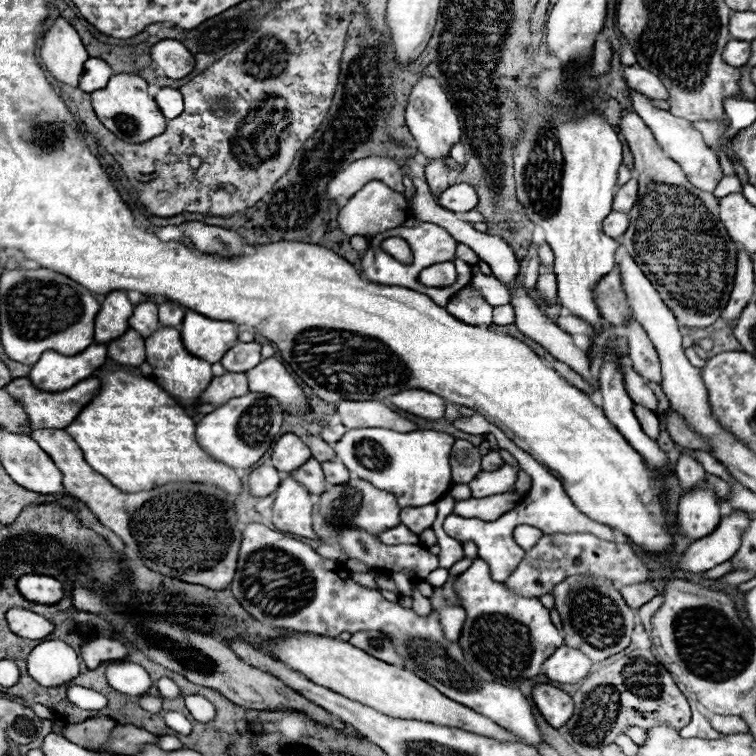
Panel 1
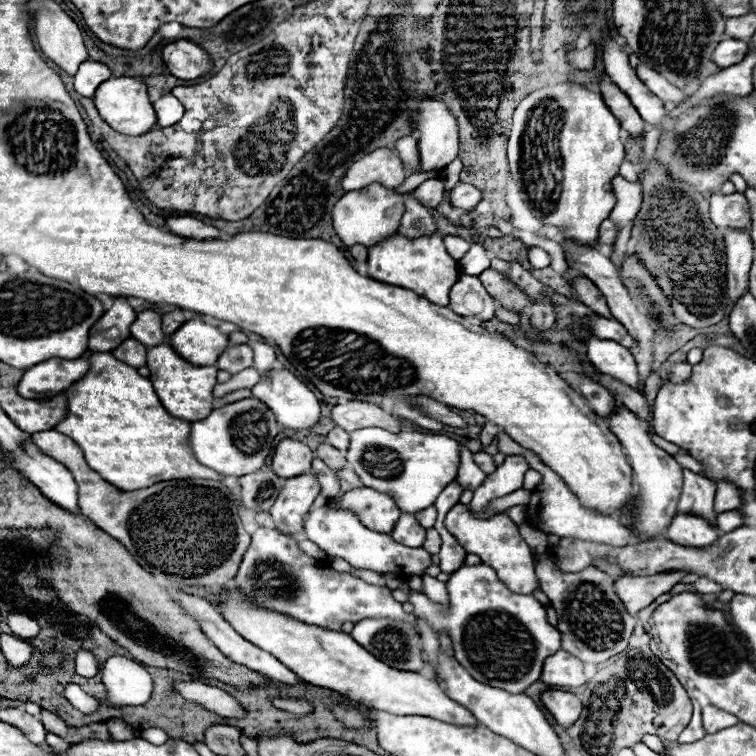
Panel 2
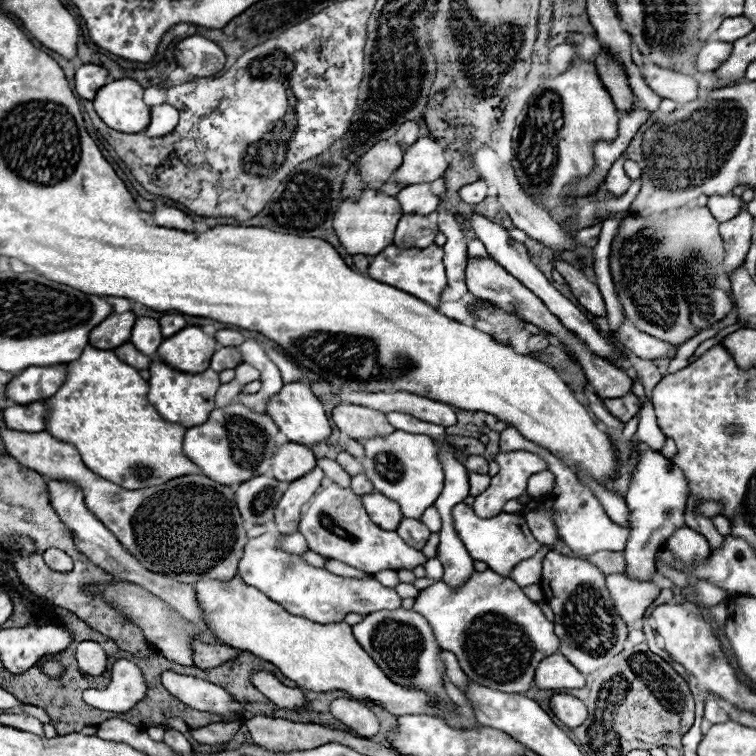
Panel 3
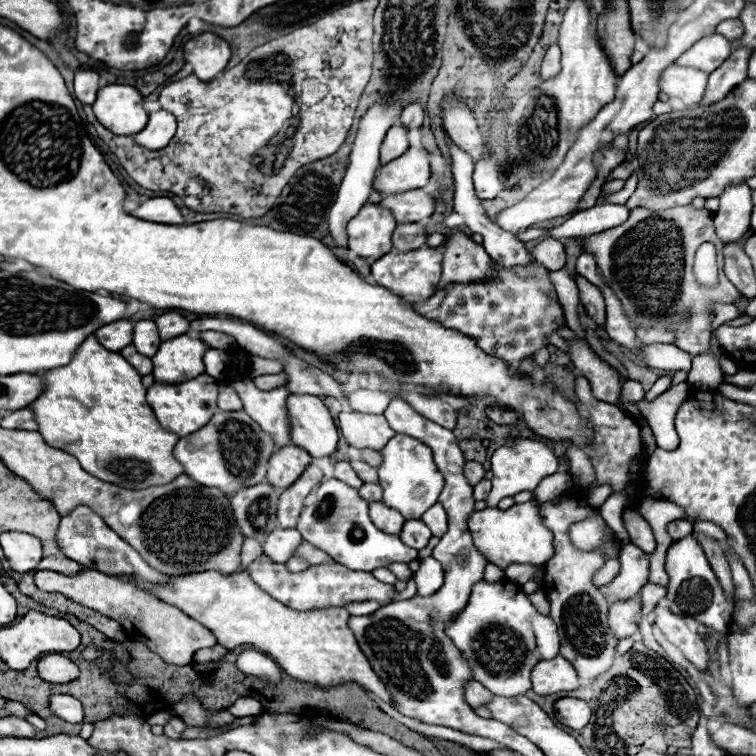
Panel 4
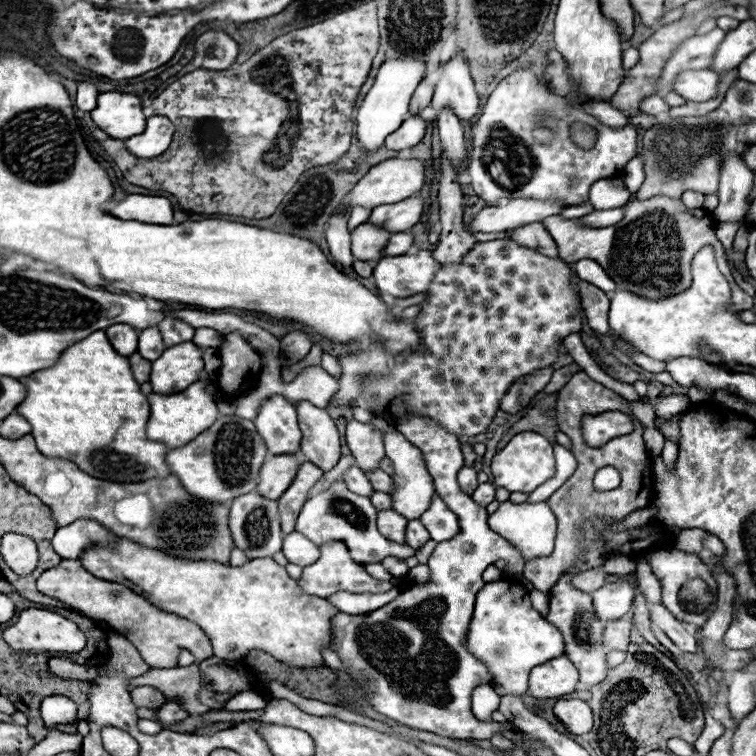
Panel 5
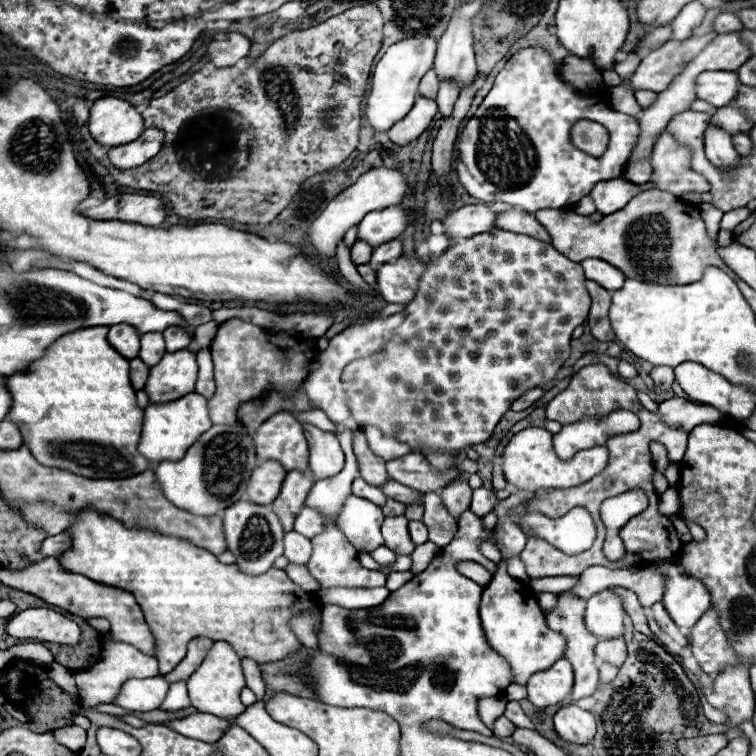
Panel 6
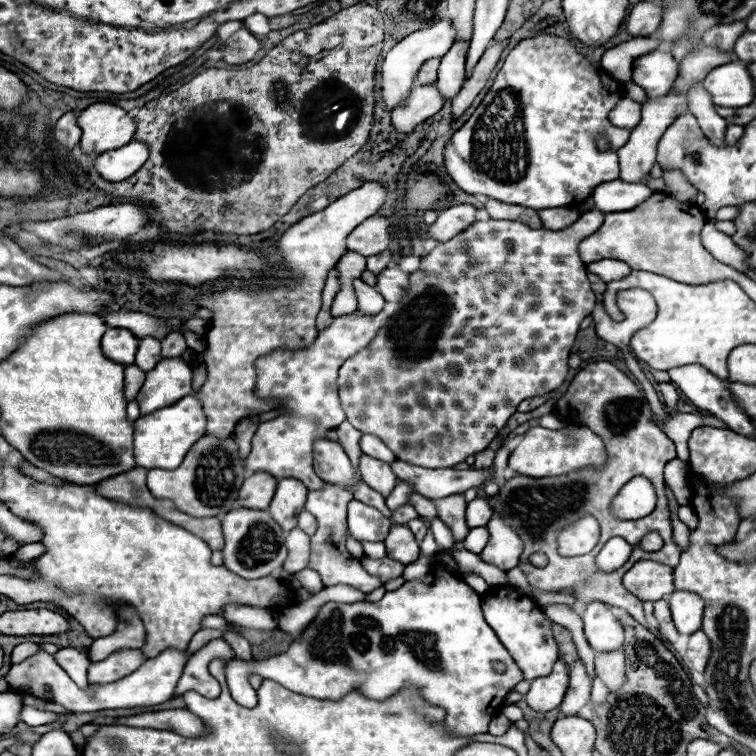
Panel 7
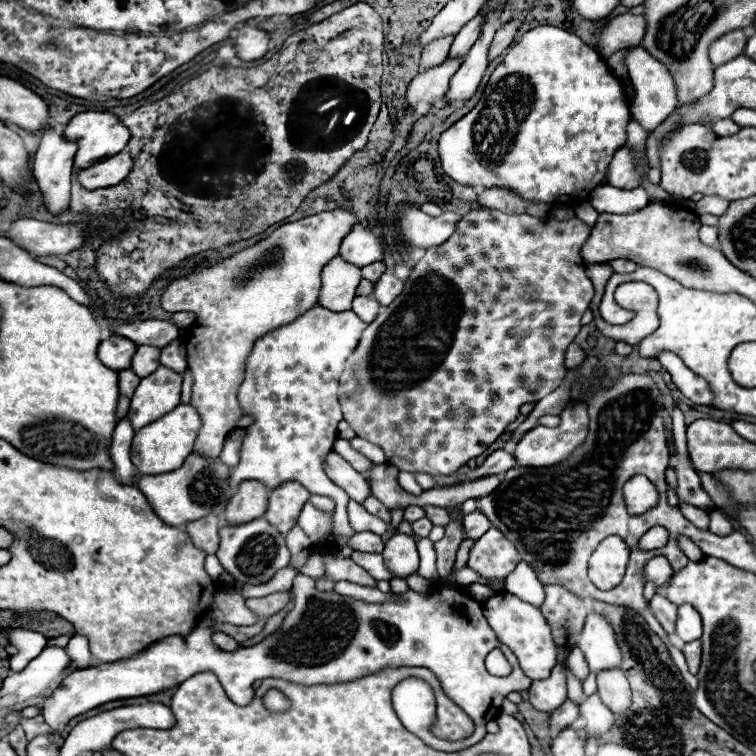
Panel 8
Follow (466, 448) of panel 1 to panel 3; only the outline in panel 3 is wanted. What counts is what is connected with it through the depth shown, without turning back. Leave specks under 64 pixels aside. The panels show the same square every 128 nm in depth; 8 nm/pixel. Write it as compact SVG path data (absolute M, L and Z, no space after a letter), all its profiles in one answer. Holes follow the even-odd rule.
M468 472L468 482L470 482L470 496L476 496L480 494L480 490L486 490L488 488L488 482L490 482L490 476L486 474L476 474L476 472Z

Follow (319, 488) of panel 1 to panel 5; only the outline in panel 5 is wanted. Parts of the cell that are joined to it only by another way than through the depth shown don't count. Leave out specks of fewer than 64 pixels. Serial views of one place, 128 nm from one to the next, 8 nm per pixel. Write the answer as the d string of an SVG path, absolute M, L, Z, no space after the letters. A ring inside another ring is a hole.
M352 466L352 468L348 468L348 470L344 472L344 482L346 482L346 486L348 486L352 492L356 492L356 494L360 494L360 496L368 496L368 494L374 492L374 488L370 486L368 478L364 476L364 472L362 472L360 468L356 468L356 466Z

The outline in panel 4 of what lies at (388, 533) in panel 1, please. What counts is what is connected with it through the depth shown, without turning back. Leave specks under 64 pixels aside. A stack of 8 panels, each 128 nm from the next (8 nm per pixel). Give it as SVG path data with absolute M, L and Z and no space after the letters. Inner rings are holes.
M406 520L402 526L402 532L400 532L400 538L404 544L416 546L416 550L422 550L422 548L426 548L428 540L432 538L432 532L422 520Z

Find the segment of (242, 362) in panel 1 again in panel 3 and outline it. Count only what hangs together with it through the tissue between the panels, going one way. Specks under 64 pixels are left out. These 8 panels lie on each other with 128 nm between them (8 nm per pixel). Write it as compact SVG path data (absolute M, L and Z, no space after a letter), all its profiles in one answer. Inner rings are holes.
M222 346L214 356L212 356L212 370L220 372L220 370L234 370L236 366L240 366L244 362L240 350L236 346Z

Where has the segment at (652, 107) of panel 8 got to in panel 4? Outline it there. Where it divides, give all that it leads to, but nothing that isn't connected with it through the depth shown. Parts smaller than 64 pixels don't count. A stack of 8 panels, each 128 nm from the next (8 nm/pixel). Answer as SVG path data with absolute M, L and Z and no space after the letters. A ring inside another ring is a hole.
M720 34L704 36L700 42L696 42L690 50L686 50L676 64L680 66L692 66L704 72L714 72L728 56L730 56L730 42Z

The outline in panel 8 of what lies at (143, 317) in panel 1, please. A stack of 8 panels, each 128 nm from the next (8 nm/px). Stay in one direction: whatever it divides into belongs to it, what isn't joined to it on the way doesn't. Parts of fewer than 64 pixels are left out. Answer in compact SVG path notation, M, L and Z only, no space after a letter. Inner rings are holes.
M138 346L138 352L132 358L132 370L140 378L152 374L160 366L158 356L160 356L160 348L154 348L154 346Z

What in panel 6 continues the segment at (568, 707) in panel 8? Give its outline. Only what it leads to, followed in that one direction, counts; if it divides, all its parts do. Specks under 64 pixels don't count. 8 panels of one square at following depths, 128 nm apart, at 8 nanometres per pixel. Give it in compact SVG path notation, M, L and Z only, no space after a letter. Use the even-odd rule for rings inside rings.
M560 592L558 594L558 604L556 608L546 614L546 620L548 620L548 626L556 632L560 632L564 638L566 638L566 650L564 650L564 658L568 658L574 666L574 688L572 688L572 698L574 700L580 700L584 696L590 696L598 684L600 684L600 678L598 678L598 662L596 662L596 654L594 654L594 646L598 642L598 638L586 628L584 624L584 610L586 610L586 600L584 598L578 598L574 594L566 594L566 592Z

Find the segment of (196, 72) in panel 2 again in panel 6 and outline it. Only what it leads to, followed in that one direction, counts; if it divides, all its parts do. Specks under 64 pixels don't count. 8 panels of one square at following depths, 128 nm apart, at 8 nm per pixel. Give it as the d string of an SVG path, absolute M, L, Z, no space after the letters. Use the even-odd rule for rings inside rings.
M226 32L226 34L212 36L206 48L206 56L208 56L208 62L214 64L216 68L226 68L246 58L248 50L250 50L250 42L246 36L238 32Z

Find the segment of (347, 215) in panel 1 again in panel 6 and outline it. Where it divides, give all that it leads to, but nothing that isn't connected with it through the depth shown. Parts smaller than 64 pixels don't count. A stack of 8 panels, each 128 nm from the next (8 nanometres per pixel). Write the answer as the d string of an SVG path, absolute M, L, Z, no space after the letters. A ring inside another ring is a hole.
M356 240L350 250L352 250L352 262L354 264L366 264L366 262L370 262L370 254L372 254L374 248L370 244L366 244L366 242Z

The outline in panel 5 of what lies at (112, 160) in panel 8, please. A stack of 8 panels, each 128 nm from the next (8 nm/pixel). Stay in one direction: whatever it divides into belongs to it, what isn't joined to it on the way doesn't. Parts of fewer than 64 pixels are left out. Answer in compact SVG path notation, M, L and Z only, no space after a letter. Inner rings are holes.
M150 116L146 130L138 136L126 140L126 146L138 158L154 158L160 156L168 144L172 142L174 126L166 116Z

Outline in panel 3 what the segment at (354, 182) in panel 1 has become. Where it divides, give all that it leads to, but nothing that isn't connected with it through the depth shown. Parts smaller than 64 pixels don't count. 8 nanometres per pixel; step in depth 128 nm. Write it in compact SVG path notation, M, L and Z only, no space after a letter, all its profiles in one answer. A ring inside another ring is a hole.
M384 140L378 142L376 146L372 146L372 150L368 150L358 166L356 172L360 176L362 184L370 184L370 182L388 182L392 178L392 174L398 170L400 162L402 162L402 150L400 146L396 146L396 142L392 140Z

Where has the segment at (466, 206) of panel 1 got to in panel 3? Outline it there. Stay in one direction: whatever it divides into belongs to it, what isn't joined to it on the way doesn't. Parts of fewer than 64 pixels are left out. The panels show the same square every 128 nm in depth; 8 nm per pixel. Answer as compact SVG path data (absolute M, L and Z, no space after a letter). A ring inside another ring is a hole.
M480 180L480 182L474 182L474 184L466 184L460 188L460 198L468 204L478 204L486 198L486 184Z

